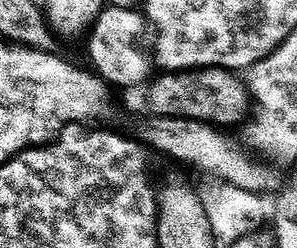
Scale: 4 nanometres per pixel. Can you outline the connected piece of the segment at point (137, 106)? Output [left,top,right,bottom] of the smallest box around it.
[123,70,250,125]

